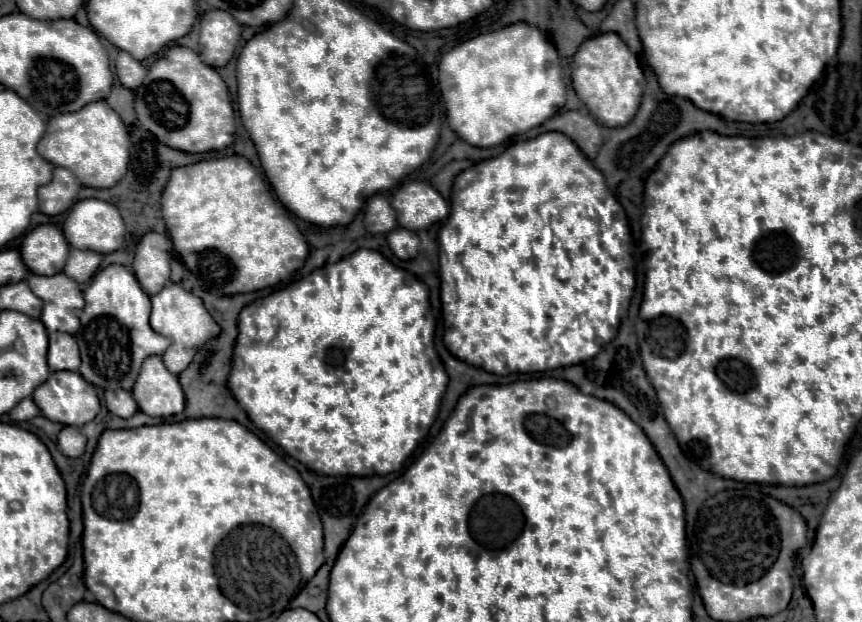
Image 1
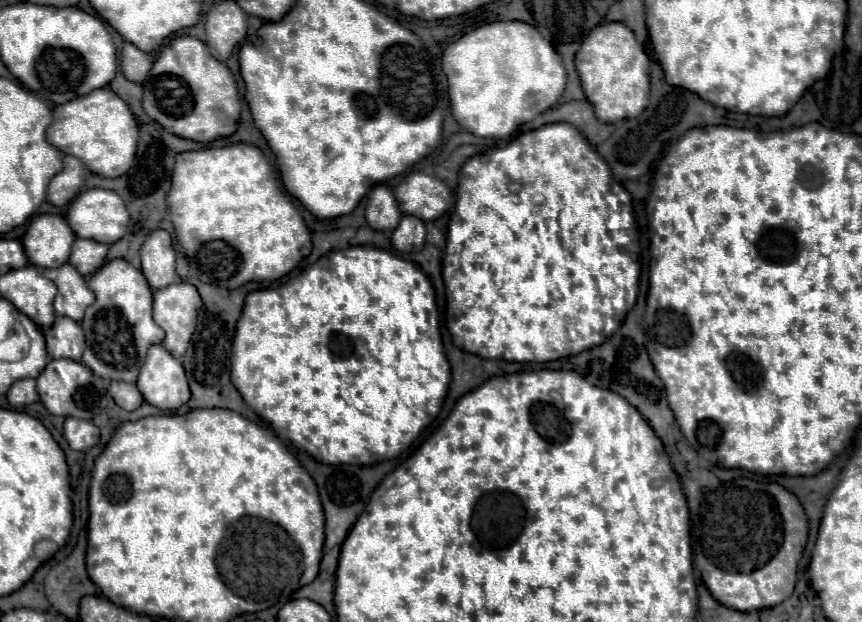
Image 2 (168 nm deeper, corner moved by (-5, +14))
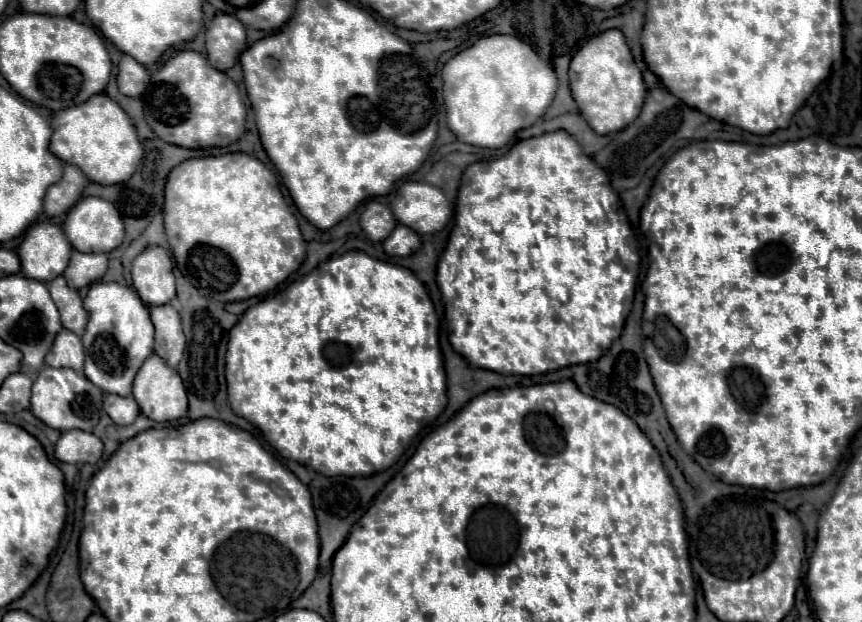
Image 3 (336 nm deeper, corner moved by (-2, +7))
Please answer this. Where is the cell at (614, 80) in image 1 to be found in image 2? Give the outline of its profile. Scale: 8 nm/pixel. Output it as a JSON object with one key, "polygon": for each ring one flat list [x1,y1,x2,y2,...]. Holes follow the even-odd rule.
{"polygon":[[604,22,586,36,576,54,576,70,580,74,582,90,600,122,610,124,642,114,650,98,648,64,650,60,636,42,634,32,622,22]]}

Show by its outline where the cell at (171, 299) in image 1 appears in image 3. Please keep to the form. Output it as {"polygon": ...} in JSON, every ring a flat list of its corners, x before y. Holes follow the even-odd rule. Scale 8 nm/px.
{"polygon":[[169,303,163,307,149,307,149,311,155,325,155,353,165,359,169,367,177,367,185,351,181,317]]}

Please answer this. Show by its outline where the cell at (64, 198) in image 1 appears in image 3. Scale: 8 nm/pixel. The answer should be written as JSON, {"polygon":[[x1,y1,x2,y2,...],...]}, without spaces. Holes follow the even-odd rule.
{"polygon":[[65,165,63,179,47,189,45,213,49,217,57,217,57,215,69,211,77,203,77,199,81,197,85,183,87,183,87,177,81,173,79,167]]}

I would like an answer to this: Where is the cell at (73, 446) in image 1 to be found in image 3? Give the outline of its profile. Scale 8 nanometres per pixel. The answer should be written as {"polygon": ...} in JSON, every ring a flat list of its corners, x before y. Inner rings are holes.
{"polygon":[[65,431,55,445,55,457,65,463,97,463,103,443,87,431]]}

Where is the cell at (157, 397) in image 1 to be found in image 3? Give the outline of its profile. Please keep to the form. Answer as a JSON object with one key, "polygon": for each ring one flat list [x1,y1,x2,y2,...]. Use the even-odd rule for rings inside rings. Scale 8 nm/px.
{"polygon":[[155,353,145,359,143,367,139,369,133,381,133,397,139,403,141,413,153,421,163,423,163,421,181,419,187,415,187,393,179,373,173,367,167,367,167,363,163,363,163,359,159,359,159,355]]}

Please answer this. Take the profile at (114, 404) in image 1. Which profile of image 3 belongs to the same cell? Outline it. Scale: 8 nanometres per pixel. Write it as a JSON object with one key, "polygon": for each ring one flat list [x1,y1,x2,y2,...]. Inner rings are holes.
{"polygon":[[105,395,103,399,103,409,105,413,117,423,117,425,129,425,135,421,135,417,139,415,139,405,135,403,135,399,129,397,121,397,121,395]]}

